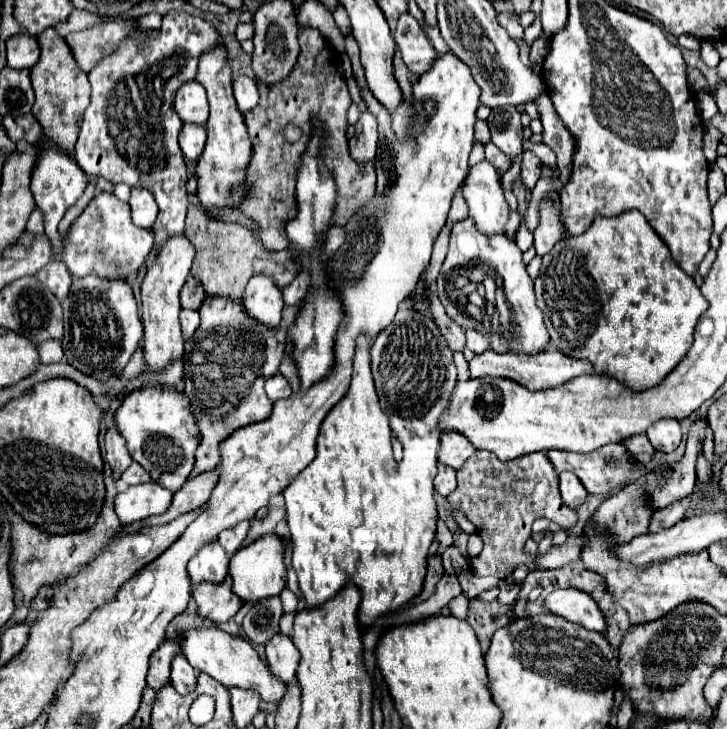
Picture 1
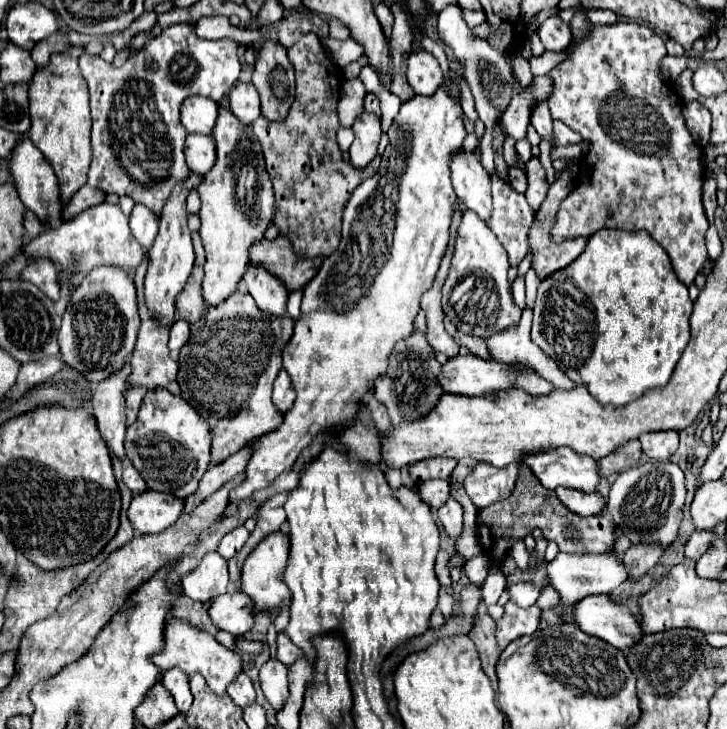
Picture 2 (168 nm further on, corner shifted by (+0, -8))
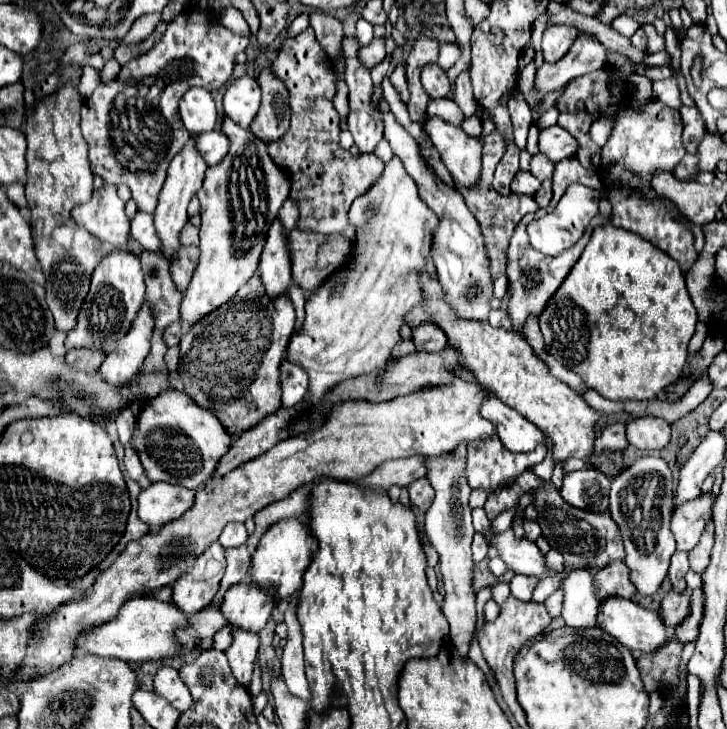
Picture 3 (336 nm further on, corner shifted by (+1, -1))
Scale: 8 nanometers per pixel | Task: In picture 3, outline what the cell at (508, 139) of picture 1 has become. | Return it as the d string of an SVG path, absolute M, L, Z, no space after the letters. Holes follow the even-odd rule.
M578 35L570 51L564 59L556 61L556 65L544 63L536 73L536 89L546 95L564 87L568 81L582 77L586 73L604 69L608 65L608 51L606 47L596 41L592 35Z

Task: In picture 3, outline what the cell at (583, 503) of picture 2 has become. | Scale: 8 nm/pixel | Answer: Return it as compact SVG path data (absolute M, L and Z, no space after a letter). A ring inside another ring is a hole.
M580 469L576 473L568 473L560 491L566 503L592 513L608 511L608 493L610 479L596 469Z

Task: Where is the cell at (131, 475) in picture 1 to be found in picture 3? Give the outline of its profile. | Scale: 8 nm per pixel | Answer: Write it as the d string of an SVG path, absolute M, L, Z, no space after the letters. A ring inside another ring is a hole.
M130 445L126 447L124 467L126 467L126 471L128 471L128 475L130 475L132 479L140 479L140 477L144 475L144 467L142 467L142 463L140 463L140 459L138 459L136 451L134 451Z

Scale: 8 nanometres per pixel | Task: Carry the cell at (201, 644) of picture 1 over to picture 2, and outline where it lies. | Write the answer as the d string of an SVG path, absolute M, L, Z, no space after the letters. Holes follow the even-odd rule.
M171 618L167 620L165 624L165 648L163 652L159 652L157 656L153 656L153 662L165 672L169 668L181 668L185 674L195 674L199 672L209 688L215 692L215 694L227 694L227 688L229 684L243 672L243 658L235 652L235 650L229 650L225 648L223 644L219 644L215 640L215 636L203 632L203 630L197 630L195 626L191 626L187 620L181 620L181 618Z

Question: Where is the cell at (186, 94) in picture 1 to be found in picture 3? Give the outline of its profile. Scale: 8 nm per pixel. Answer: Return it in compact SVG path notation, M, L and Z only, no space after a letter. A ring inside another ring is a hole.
M200 87L188 89L180 99L180 119L192 135L216 129L218 115L210 91Z

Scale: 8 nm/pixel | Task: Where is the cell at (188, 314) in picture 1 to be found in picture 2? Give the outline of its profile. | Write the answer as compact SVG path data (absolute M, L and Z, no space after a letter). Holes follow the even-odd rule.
M179 318L173 324L173 328L169 330L169 350L171 350L171 358L173 360L179 358L179 350L185 346L187 340L189 340L189 322Z

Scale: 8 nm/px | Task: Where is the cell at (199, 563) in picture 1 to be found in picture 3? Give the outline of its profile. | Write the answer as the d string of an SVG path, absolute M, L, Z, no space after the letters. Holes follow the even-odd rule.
M212 543L200 557L196 557L194 567L188 569L188 573L184 573L174 583L172 587L174 605L186 617L192 617L194 613L202 611L214 599L224 569L226 569L224 547L220 543Z

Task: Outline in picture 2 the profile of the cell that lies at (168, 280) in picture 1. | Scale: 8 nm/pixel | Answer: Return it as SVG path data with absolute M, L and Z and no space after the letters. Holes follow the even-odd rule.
M189 172L189 180L183 184L177 184L173 188L163 214L159 218L159 234L149 248L149 268L145 274L145 304L153 318L161 326L171 326L175 320L175 298L181 294L187 278L191 276L193 270L193 246L191 246L191 232L187 228L187 210L185 210L185 200L189 190L193 190L201 182L201 174Z

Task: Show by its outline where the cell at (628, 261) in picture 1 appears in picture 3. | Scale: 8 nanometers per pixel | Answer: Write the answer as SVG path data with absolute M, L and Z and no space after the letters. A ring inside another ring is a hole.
M610 223L594 229L572 273L540 315L540 329L548 353L566 369L578 373L588 387L612 401L656 399L672 385L688 361L688 341L696 331L696 323L698 315L688 297L680 265L664 251L636 237L636 233Z

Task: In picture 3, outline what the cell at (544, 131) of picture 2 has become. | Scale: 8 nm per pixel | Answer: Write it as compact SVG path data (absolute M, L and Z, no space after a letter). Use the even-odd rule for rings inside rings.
M558 125L540 131L540 153L546 155L554 163L576 155L578 147L580 143Z

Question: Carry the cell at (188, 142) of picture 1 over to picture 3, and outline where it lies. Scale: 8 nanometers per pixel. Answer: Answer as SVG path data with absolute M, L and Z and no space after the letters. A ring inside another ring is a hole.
M218 129L198 135L196 143L198 143L198 149L200 149L204 161L208 161L208 165L220 163L226 157L228 149L230 149L228 137L222 131L218 131Z

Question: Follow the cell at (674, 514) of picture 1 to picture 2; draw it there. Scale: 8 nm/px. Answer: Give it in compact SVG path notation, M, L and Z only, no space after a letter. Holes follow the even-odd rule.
M633 544L623 556L625 564L629 564L629 576L631 578L643 576L645 570L649 570L659 562L663 552L665 552L665 546L661 544Z

